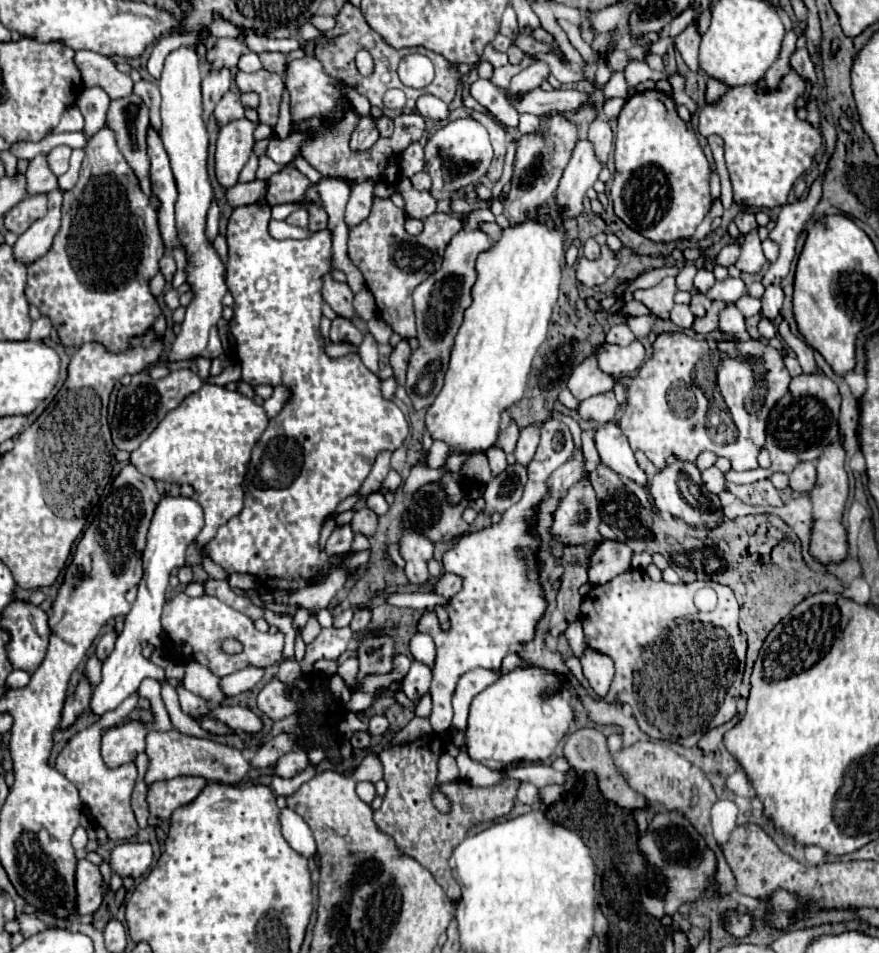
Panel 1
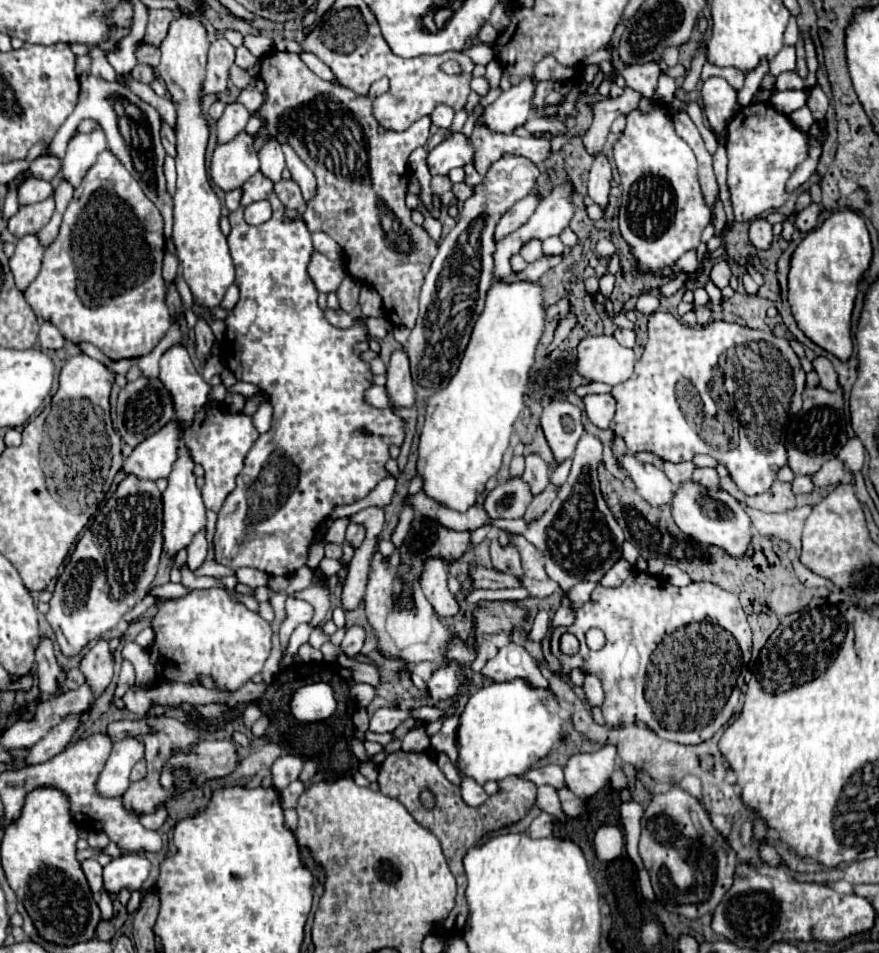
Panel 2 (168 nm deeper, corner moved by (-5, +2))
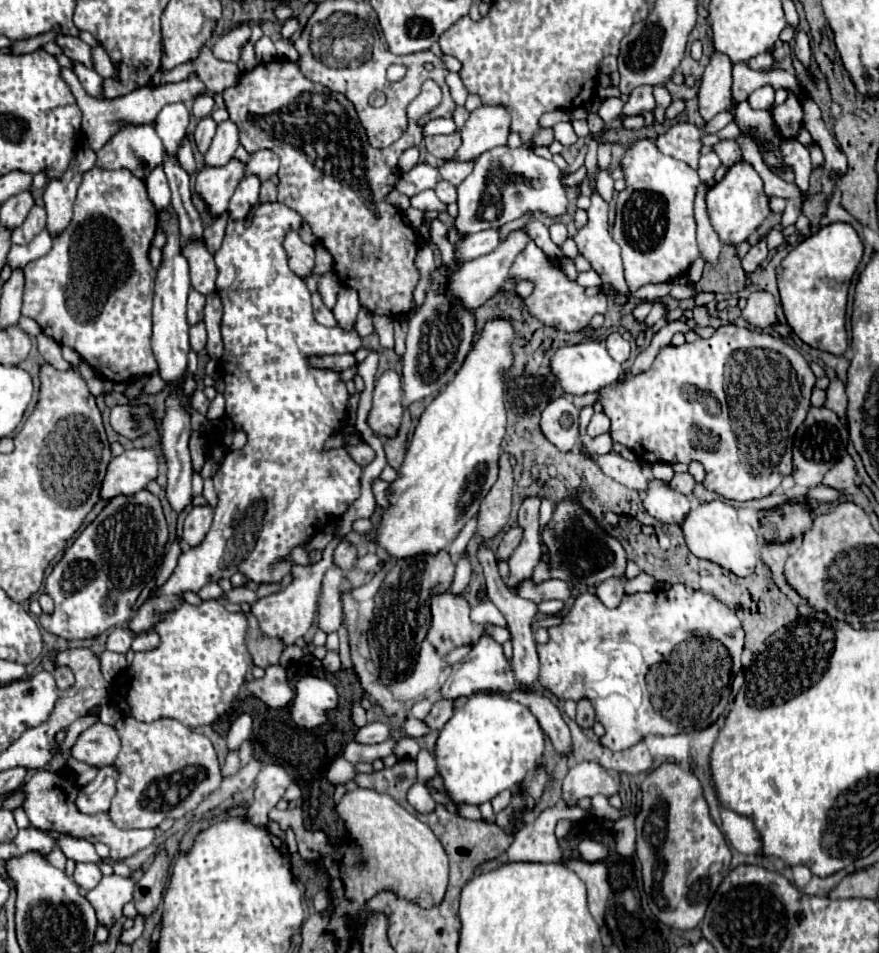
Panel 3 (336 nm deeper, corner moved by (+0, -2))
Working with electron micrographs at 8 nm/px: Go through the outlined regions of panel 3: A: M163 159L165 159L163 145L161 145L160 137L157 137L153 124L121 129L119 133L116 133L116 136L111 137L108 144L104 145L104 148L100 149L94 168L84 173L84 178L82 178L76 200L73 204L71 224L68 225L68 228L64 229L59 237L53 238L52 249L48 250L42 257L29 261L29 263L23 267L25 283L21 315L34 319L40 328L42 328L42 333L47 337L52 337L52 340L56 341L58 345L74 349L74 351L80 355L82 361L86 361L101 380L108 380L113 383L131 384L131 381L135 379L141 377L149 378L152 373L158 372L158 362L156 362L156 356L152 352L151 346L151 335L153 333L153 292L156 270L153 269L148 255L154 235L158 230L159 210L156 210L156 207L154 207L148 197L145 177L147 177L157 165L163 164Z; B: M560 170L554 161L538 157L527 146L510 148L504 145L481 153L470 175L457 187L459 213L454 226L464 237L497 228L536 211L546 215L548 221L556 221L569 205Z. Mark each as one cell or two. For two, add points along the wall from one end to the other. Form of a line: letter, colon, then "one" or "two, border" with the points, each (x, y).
A: two, border (95, 166), (108, 169), (127, 168), (134, 175), (144, 178)
B: one

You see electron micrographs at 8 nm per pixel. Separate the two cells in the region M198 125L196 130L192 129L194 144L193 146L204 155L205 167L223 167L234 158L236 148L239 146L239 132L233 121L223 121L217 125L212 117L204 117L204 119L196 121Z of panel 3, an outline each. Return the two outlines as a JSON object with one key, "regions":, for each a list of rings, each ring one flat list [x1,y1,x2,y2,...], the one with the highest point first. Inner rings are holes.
{"regions":[[[209,116,196,121,195,124,198,125,198,127,196,127,196,130,193,127,191,131,194,137,193,146,196,147,202,155,204,155,208,152,208,148,210,148,212,139,216,132,217,123]],[[223,121,217,125,208,152,204,154,205,167,223,167,234,158,239,146,239,132,233,121]]]}

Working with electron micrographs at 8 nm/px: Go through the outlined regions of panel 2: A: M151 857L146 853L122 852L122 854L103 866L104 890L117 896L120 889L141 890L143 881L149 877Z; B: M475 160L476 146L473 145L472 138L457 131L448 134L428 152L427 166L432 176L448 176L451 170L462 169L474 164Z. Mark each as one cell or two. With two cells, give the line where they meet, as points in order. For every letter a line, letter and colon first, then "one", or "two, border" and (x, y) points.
A: one
B: one

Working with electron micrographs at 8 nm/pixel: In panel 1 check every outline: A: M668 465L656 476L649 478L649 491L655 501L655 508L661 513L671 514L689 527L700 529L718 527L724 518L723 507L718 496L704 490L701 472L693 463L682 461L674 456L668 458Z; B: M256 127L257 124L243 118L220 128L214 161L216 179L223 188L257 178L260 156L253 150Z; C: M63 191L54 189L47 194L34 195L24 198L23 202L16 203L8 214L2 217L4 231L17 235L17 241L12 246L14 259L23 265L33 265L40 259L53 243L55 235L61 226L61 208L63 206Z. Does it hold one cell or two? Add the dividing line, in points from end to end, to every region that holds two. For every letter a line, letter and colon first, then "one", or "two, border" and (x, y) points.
A: one
B: two, border (252, 149), (247, 162), (239, 171), (238, 182)
C: two, border (47, 194), (46, 214), (38, 218), (17, 236)

